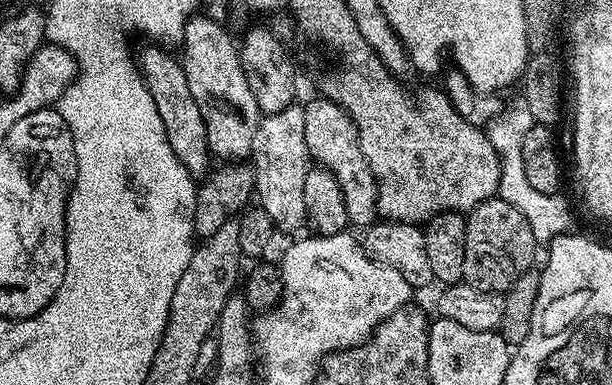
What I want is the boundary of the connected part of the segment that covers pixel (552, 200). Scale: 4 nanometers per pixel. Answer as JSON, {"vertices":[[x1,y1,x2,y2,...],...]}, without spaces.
{"vertices":[[522,103,508,104,486,130,487,138,493,143,493,147,499,153,499,159,503,166,503,174,499,180,498,197,505,203,513,203,525,219,529,219,529,228,533,230,533,239,543,247,550,246,556,237,562,237,568,232,571,225,571,209,567,201,559,193,542,193,529,184,529,178,525,176,525,163,521,160,521,143,525,139,525,131,529,131,532,124,527,106]]}

